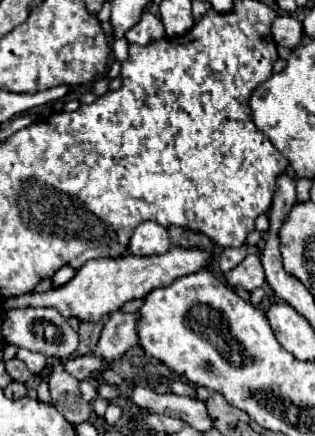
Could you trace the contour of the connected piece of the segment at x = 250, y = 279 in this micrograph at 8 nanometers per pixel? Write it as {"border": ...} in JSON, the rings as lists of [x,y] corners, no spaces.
{"border":[[[260,253],[258,255],[248,255],[238,267],[234,267],[224,277],[226,277],[226,283],[240,285],[246,291],[252,291],[256,287],[262,287],[262,283],[264,283],[264,271],[262,271]]]}

